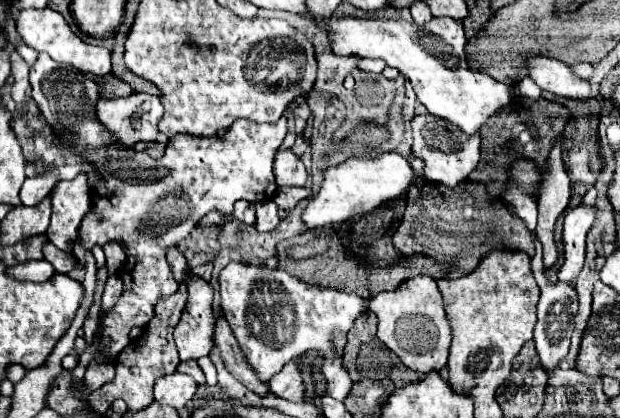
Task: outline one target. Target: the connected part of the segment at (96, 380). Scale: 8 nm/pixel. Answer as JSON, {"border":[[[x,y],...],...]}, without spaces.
{"border":[[[92,359],[86,367],[86,375],[84,375],[84,381],[88,385],[88,389],[84,391],[82,397],[88,397],[92,391],[96,391],[100,385],[112,381],[116,375],[116,369],[114,369],[114,363],[112,361],[104,361],[104,363],[98,363],[96,359]]]}

